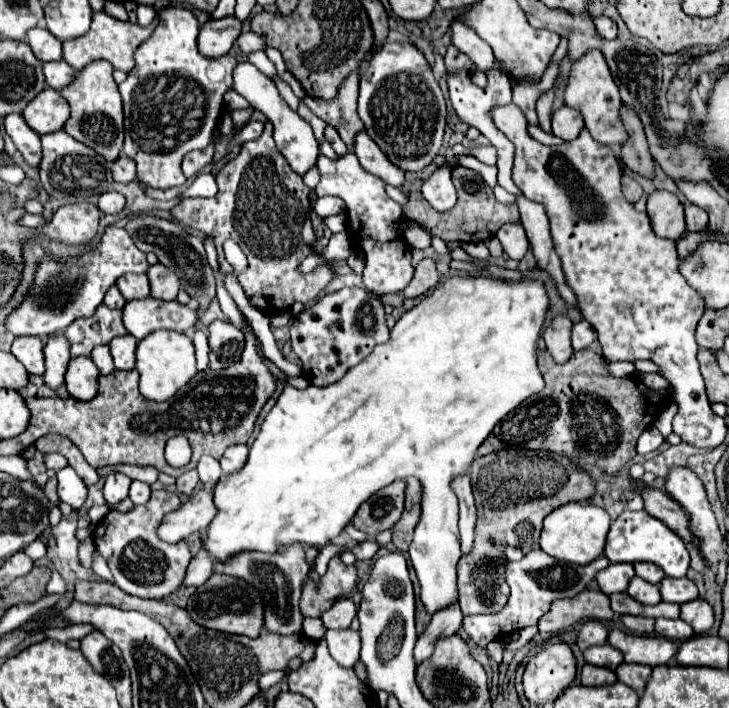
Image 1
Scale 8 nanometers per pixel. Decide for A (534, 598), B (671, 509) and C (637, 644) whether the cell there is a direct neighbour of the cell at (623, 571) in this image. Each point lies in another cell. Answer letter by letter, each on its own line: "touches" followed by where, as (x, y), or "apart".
A: touches (601, 569)
B: apart
C: apart

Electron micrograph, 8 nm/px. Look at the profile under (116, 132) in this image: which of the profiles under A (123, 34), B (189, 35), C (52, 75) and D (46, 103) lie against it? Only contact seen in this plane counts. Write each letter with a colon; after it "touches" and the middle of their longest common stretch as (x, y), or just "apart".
A: touches (97, 60)
B: touches (123, 116)
C: touches (68, 83)
D: touches (69, 107)

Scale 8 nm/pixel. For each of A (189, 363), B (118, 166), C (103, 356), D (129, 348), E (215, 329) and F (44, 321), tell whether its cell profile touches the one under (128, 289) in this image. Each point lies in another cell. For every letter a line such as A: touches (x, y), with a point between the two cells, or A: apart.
A: apart
B: apart
C: apart
D: apart
E: apart
F: touches (128, 274)

